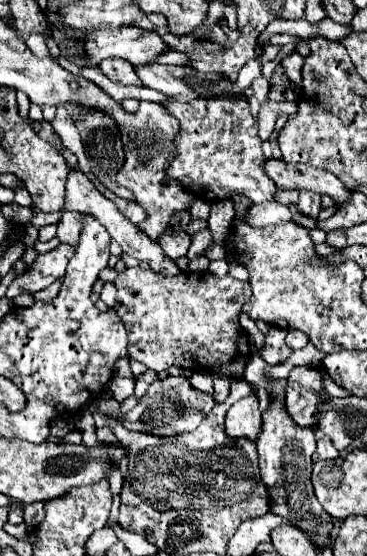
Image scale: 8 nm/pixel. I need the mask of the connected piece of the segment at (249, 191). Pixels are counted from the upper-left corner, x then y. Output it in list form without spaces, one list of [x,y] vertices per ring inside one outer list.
[[[197,97],[189,103],[169,99],[163,107],[179,121],[179,133],[173,141],[175,159],[169,163],[167,175],[177,179],[191,197],[215,203],[219,185],[225,197],[239,193],[255,203],[275,201],[279,187],[263,171],[261,139],[247,99]]]

